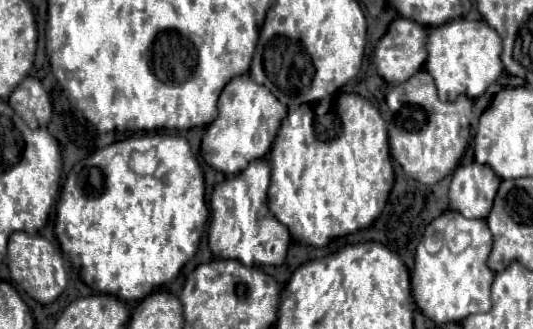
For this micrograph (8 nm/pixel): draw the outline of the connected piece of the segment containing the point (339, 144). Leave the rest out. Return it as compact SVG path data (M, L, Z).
M339 93L335 101L335 111L341 121L341 133L327 133L323 141L314 129L314 110L311 104L302 104L288 112L281 129L273 141L268 154L271 166L269 185L269 211L289 227L294 241L307 243L313 247L323 247L335 237L355 233L369 227L383 211L389 191L393 187L393 167L387 143L387 125L379 111L361 95Z

